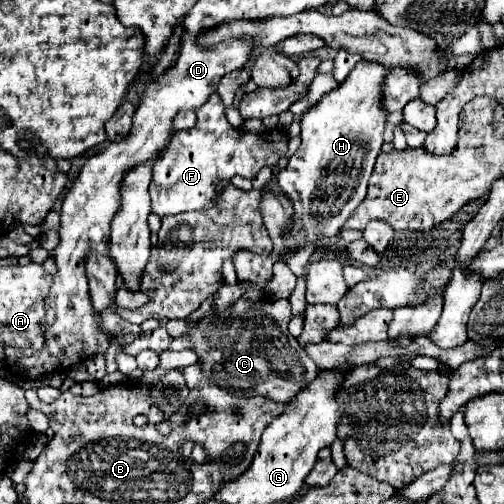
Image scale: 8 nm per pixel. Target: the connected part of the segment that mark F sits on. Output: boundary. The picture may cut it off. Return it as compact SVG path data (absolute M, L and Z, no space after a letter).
M213 92L197 110L197 124L189 130L177 132L163 156L155 162L153 182L149 186L151 212L157 216L167 216L187 210L201 210L215 196L213 188L219 180L231 180L237 174L253 180L263 166L273 166L285 156L287 142L289 136L281 126L275 130L265 130L259 136L249 134L243 128L231 128L225 118L223 102L219 94Z

